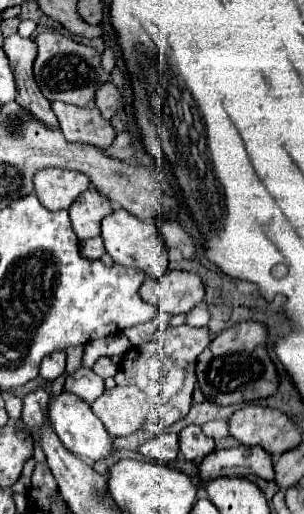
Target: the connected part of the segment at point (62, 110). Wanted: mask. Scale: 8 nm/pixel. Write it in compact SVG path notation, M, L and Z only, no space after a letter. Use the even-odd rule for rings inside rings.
M52 103L52 111L60 121L60 129L68 141L82 141L100 149L112 145L116 133L98 109L94 107L76 107L68 103ZM70 137L84 137L84 139L70 139Z

